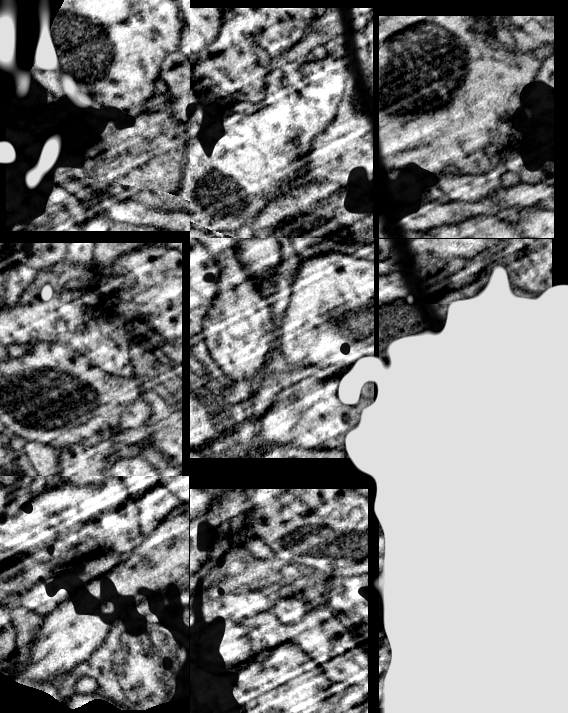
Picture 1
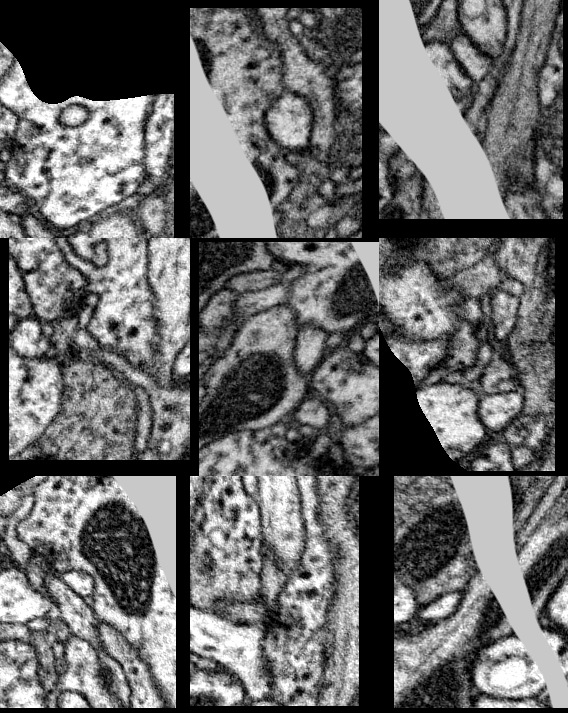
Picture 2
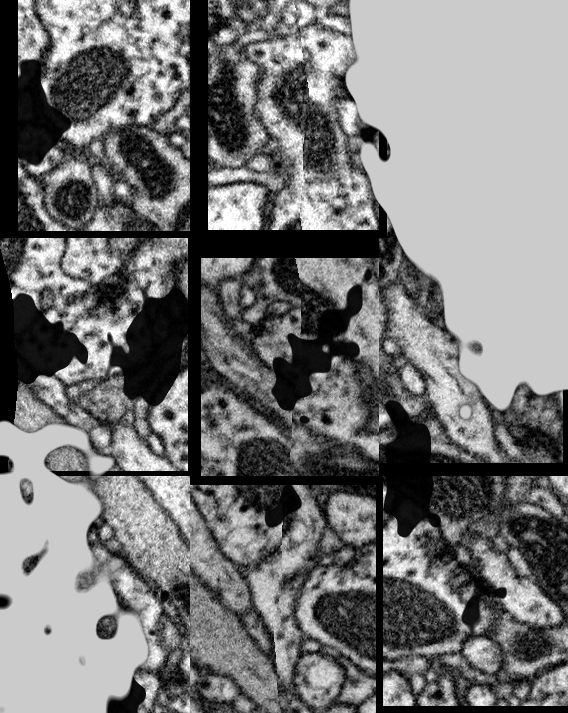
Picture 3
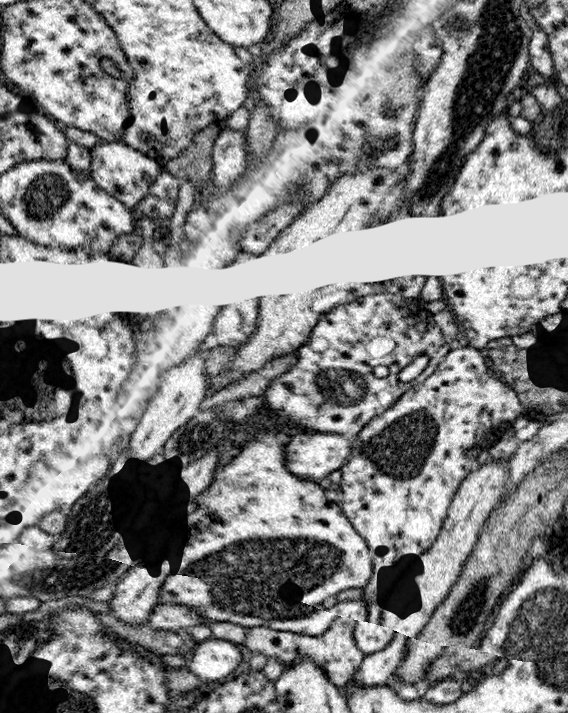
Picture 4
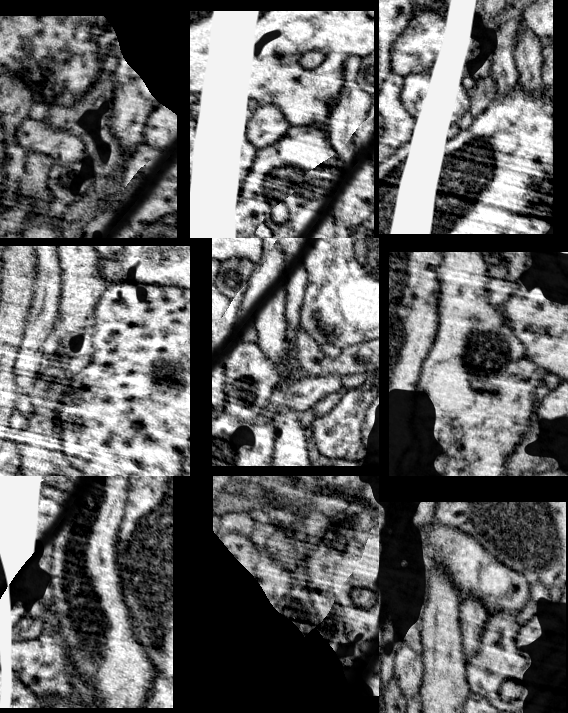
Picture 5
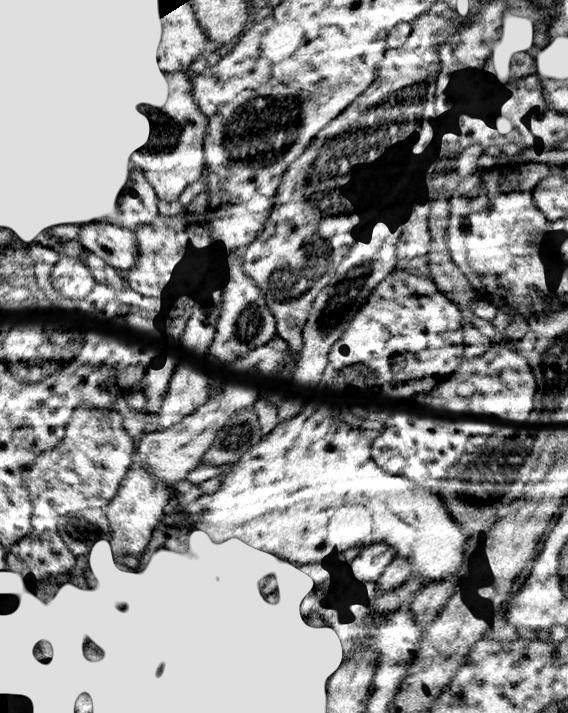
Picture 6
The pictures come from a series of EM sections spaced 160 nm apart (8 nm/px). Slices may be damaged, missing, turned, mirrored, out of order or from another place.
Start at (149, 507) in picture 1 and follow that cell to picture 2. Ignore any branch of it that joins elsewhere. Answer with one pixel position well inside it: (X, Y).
(473, 62)

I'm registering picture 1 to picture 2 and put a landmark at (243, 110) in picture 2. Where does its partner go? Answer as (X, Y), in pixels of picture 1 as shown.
(403, 155)

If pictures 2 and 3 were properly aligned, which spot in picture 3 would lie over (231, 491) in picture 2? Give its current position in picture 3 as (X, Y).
(180, 425)

